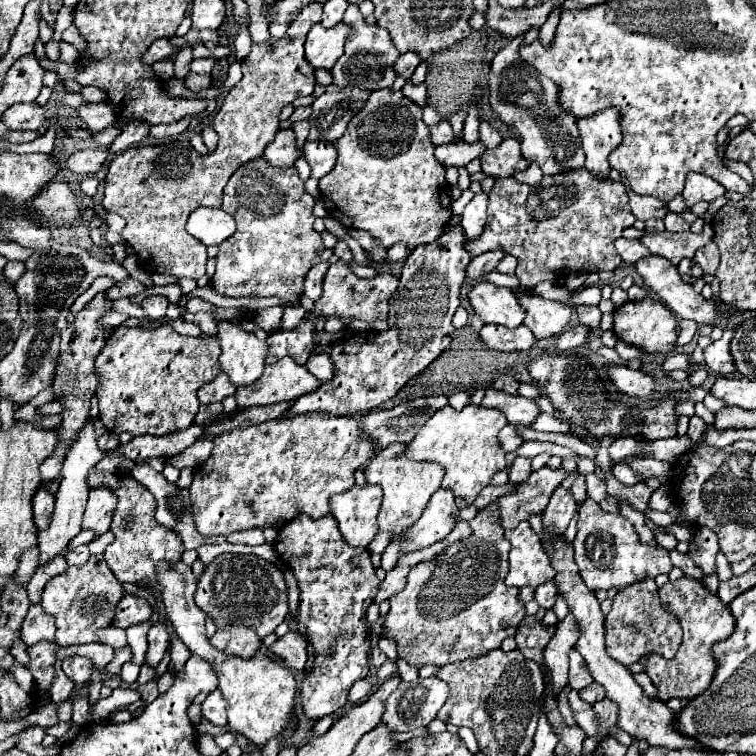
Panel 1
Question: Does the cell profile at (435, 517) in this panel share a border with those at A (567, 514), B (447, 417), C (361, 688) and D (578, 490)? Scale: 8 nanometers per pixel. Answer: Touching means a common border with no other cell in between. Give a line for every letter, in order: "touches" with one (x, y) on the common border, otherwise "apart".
A: apart
B: touches (450, 490)
C: apart
D: apart

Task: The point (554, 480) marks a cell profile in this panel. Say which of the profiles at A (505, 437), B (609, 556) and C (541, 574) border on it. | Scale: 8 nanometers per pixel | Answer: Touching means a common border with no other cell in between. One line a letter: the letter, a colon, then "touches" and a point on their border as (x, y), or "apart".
A: apart
B: apart
C: touches (516, 527)

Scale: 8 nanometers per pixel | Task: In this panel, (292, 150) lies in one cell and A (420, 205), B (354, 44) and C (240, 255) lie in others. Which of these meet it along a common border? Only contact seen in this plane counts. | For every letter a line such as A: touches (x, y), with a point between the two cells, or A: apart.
A: apart
B: apart
C: touches (273, 166)

